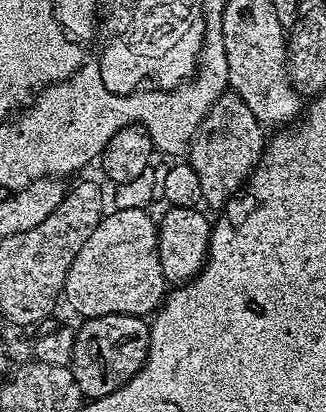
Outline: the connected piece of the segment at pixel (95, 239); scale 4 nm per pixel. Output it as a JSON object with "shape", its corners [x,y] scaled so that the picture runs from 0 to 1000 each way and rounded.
{"shape":[[[359,507],[322,519],[276,566],[206,660],[193,723],[252,774],[301,765],[457,767],[488,748],[515,684],[485,629],[488,549],[448,507]]]}

